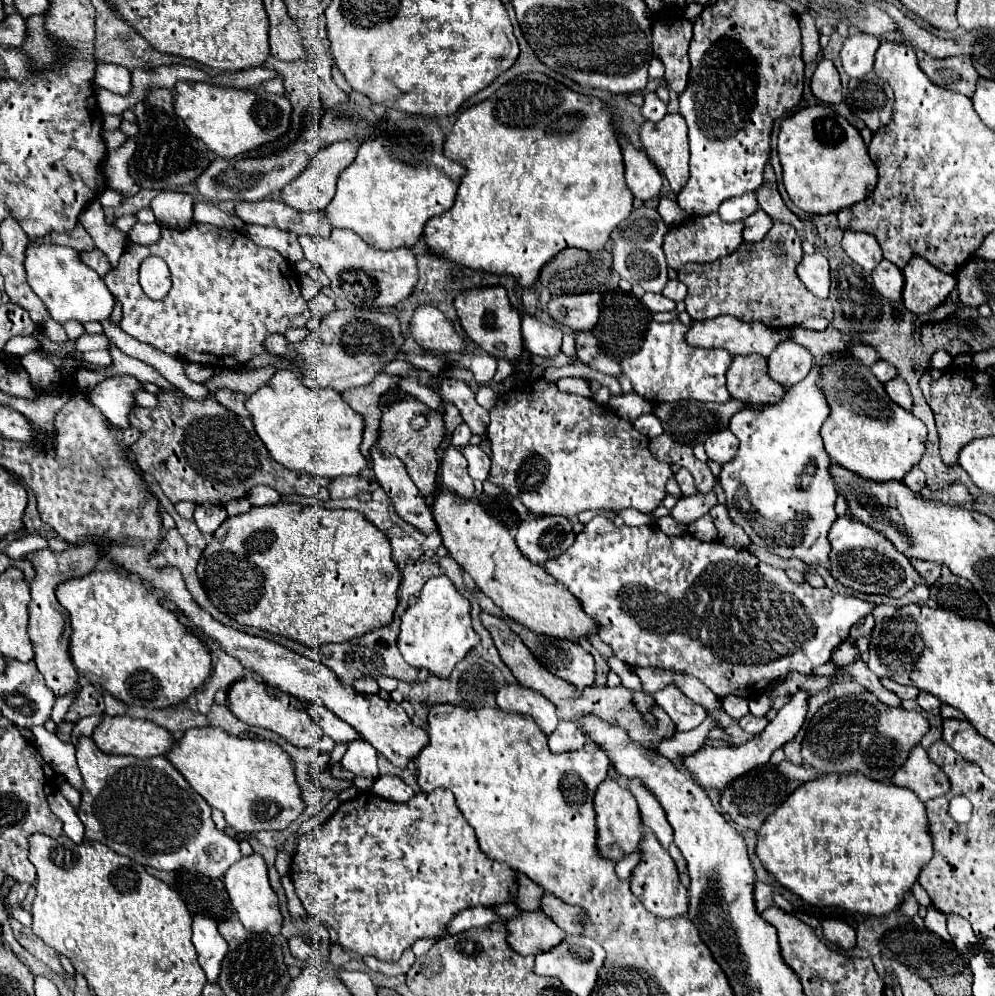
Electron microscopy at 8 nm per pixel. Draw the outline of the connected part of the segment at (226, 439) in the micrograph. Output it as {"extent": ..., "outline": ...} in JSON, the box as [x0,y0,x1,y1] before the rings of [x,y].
{"extent":[129,388,319,505],"outline":[[[161,388],[155,396],[159,400],[157,408],[133,406],[133,410],[129,414],[129,424],[141,432],[139,440],[129,446],[131,448],[129,452],[133,454],[135,464],[161,486],[163,494],[171,502],[189,500],[193,504],[211,502],[211,504],[225,505],[225,502],[229,502],[229,500],[243,498],[253,486],[259,486],[259,484],[271,486],[279,494],[313,496],[317,492],[319,484],[311,474],[293,472],[289,468],[283,468],[275,460],[271,464],[271,456],[269,456],[265,444],[259,440],[257,432],[253,430],[251,418],[237,416],[231,410],[223,408],[215,400],[213,394],[209,394],[205,400],[191,400],[181,390],[167,392]]]}

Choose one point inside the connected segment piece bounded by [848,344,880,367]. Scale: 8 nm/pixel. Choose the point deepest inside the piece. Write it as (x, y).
(867, 355)

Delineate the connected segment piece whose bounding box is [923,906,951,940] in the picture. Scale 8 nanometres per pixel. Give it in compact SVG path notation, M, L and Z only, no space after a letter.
M927 906L927 916L923 918L923 922L925 922L925 926L927 926L931 932L939 934L943 940L951 940L951 936L949 936L947 930L947 917L945 914L941 914L939 910Z

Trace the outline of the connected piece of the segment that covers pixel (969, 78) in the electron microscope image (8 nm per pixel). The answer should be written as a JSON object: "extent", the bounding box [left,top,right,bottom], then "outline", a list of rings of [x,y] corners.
{"extent":[917,50,979,98],"outline":[[[917,50],[917,58],[921,70],[933,80],[933,84],[947,86],[953,92],[961,92],[969,98],[975,94],[979,74],[969,56],[961,54],[951,58],[931,58],[923,50]]]}

